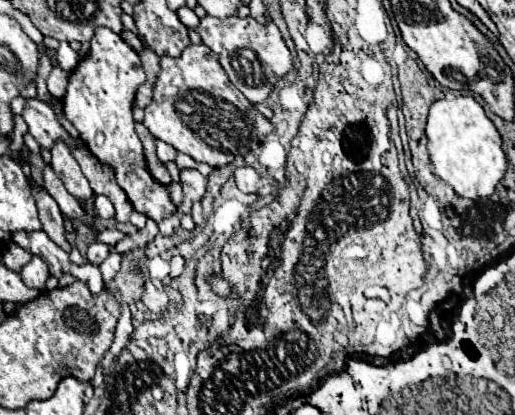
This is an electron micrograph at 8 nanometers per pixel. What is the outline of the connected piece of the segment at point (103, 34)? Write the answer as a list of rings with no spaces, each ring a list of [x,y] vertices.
[[[98,27],[90,41],[88,55],[70,73],[68,93],[64,95],[64,117],[76,127],[88,151],[114,171],[116,183],[124,189],[134,211],[160,223],[176,213],[170,199],[170,187],[158,183],[146,165],[142,143],[134,131],[132,105],[136,89],[146,81],[138,53],[114,31]]]

